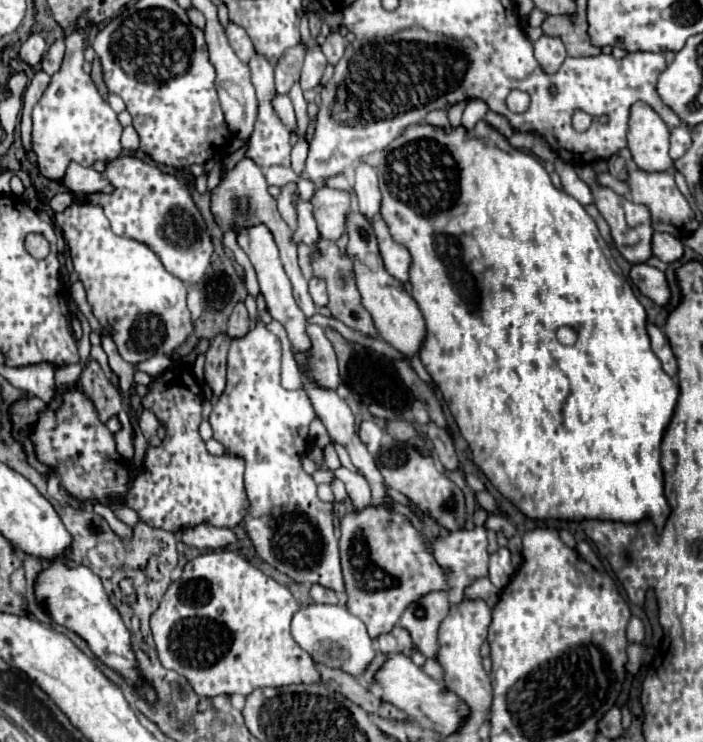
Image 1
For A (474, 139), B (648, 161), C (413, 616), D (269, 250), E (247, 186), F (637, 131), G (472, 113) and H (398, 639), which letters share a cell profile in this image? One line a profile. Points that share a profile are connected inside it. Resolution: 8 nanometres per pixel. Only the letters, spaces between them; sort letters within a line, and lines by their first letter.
A
B F
C
D
E
G
H

